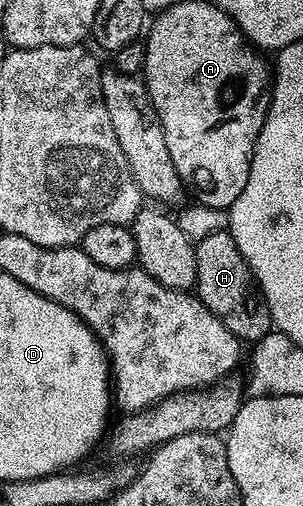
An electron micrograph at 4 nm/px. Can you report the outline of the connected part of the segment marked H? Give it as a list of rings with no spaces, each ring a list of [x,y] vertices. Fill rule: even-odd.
[[[230,230],[216,231],[195,243],[197,273],[194,294],[237,337],[240,344],[254,345],[273,330],[271,314],[266,303],[261,301],[255,277],[243,259],[237,241]]]

